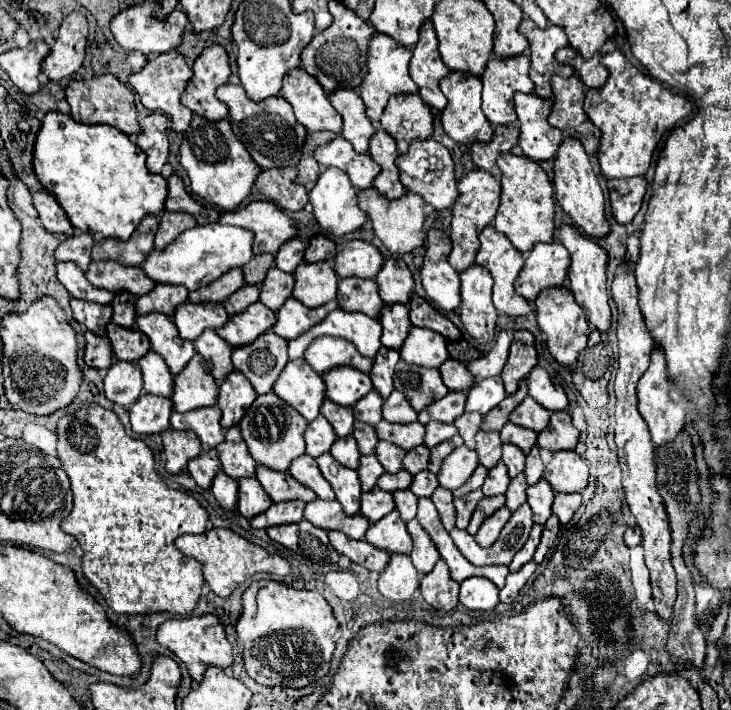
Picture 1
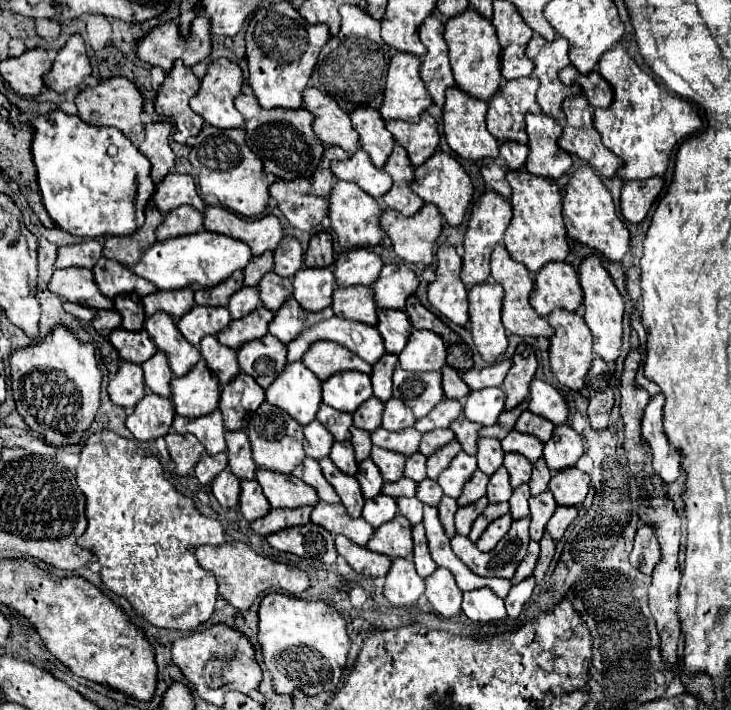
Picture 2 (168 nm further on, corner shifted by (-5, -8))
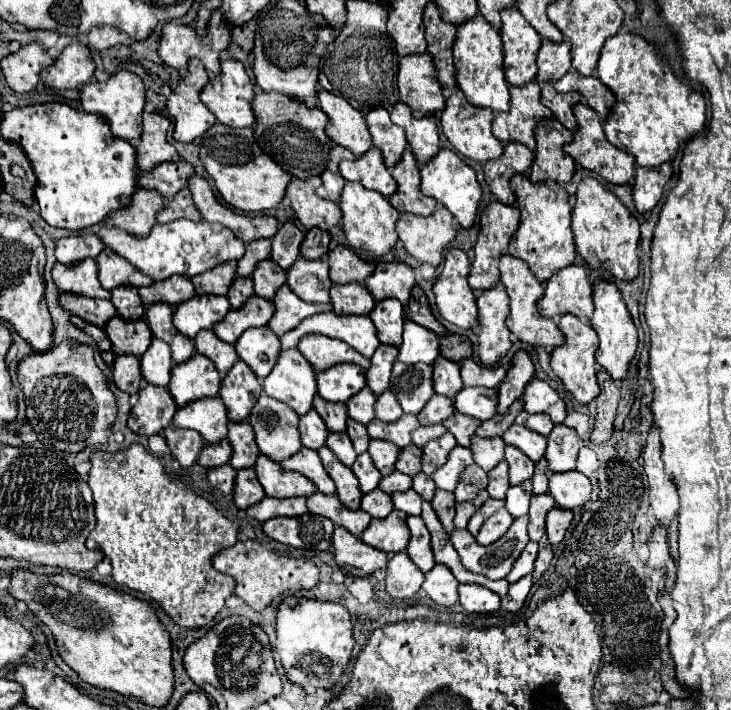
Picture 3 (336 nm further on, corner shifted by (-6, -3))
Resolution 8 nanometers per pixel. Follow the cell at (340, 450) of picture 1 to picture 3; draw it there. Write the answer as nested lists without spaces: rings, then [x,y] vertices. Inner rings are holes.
[[[330,433],[326,439],[326,445],[334,451],[334,455],[346,465],[350,467],[356,459],[356,451],[352,447],[352,441],[348,439],[346,433]]]

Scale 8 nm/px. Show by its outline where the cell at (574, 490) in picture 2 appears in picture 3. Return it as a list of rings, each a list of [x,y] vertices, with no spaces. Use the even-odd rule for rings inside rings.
[[[578,471],[554,473],[550,477],[548,493],[554,497],[556,505],[562,509],[582,507],[590,499],[590,479]]]

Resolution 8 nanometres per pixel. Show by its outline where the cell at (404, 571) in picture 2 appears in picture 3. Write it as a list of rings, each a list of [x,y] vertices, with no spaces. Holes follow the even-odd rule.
[[[394,553],[386,569],[386,591],[392,597],[408,599],[424,583],[424,573],[412,563],[406,553]]]

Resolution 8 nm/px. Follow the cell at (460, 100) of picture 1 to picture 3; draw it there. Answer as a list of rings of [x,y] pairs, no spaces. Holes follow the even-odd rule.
[[[454,91],[448,99],[446,99],[446,107],[442,111],[440,123],[442,123],[442,131],[446,135],[446,139],[454,145],[454,149],[472,159],[472,161],[490,161],[502,155],[502,143],[492,135],[490,127],[492,127],[492,119],[494,119],[494,111],[488,109],[480,109],[480,107],[472,107],[466,99],[462,91]]]

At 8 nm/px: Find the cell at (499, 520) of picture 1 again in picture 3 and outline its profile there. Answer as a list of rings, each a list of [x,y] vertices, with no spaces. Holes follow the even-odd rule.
[[[500,509],[500,511],[496,511],[492,517],[488,517],[486,521],[484,521],[484,525],[480,527],[480,533],[476,535],[476,541],[480,543],[480,545],[490,545],[490,543],[494,543],[494,541],[498,541],[506,531],[508,531],[508,527],[512,525],[512,515],[506,511],[506,509]]]

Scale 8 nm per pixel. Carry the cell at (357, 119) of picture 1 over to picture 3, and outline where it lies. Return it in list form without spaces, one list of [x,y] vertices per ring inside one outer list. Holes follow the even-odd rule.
[[[382,107],[372,109],[366,115],[366,123],[368,123],[368,129],[370,129],[374,145],[384,153],[386,167],[392,169],[402,159],[402,151],[406,149],[404,129],[394,125],[390,121],[388,111],[382,109]]]

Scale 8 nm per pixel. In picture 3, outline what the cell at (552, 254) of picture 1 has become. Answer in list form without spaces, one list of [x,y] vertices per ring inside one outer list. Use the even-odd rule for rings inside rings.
[[[570,265],[564,271],[558,271],[546,283],[546,293],[538,307],[540,315],[548,319],[558,319],[564,313],[572,313],[578,319],[588,321],[592,317],[594,303],[586,269],[580,265]]]

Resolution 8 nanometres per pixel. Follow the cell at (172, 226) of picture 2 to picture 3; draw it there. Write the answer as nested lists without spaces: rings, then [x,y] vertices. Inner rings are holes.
[[[184,187],[184,191],[180,191],[180,195],[174,195],[168,205],[164,209],[158,211],[156,219],[158,223],[170,223],[170,221],[176,221],[176,219],[190,219],[190,221],[200,221],[200,211],[196,209],[194,201],[192,201],[192,193],[188,187]]]

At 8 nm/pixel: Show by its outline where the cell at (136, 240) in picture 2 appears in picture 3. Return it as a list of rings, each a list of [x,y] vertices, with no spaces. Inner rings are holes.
[[[139,187],[134,193],[132,203],[124,209],[112,211],[110,219],[118,229],[124,229],[134,237],[146,237],[152,225],[156,225],[156,213],[162,207],[164,207],[164,197],[156,190]]]

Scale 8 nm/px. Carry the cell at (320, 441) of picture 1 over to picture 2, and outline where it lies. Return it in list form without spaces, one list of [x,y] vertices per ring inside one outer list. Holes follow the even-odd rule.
[[[313,420],[311,424],[305,426],[305,454],[309,458],[321,460],[321,458],[329,456],[333,442],[335,442],[335,438],[319,420]]]

